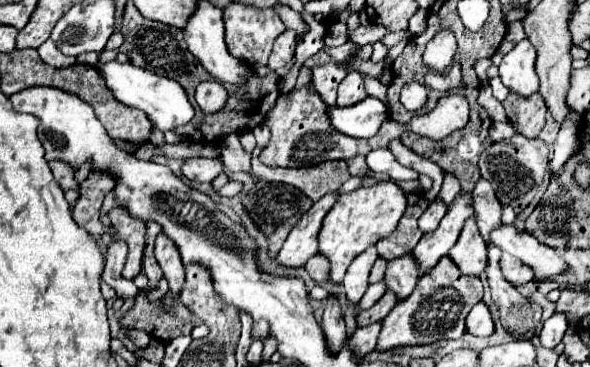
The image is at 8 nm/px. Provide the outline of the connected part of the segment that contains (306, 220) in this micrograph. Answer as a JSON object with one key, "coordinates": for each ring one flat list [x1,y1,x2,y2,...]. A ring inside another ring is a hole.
{"coordinates":[[337,192,325,194,321,200,317,200,309,212,301,216,301,220,295,224,295,228,289,232,277,260,285,266,305,266,307,258,317,254,317,236,321,230,321,222,325,214,331,210,335,200,339,198]]}

